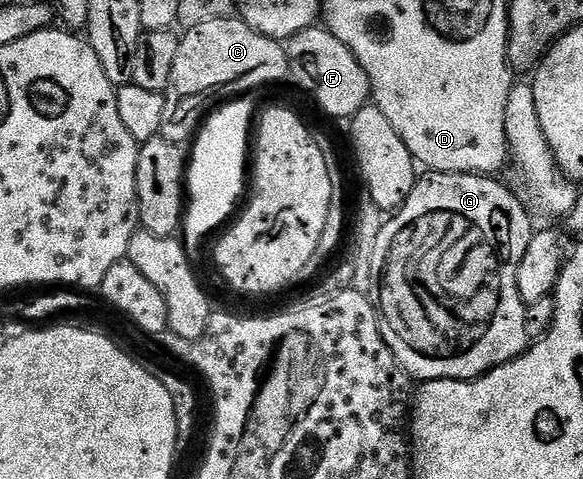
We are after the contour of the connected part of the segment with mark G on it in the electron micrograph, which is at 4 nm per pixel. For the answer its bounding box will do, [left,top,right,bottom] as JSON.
[370,172,533,383]

